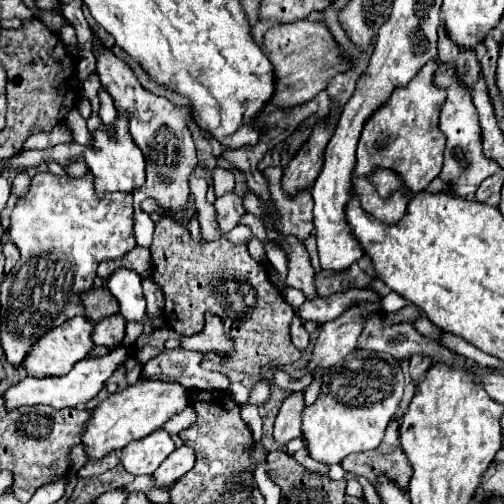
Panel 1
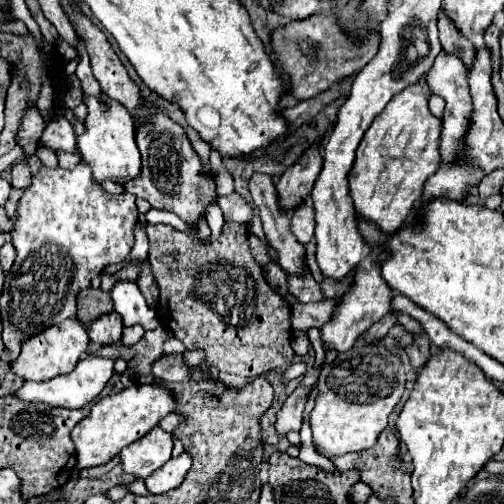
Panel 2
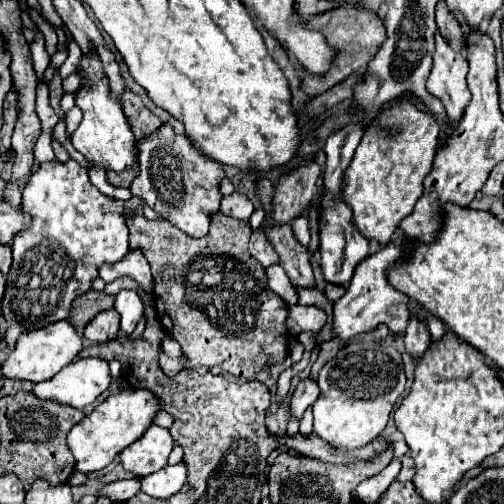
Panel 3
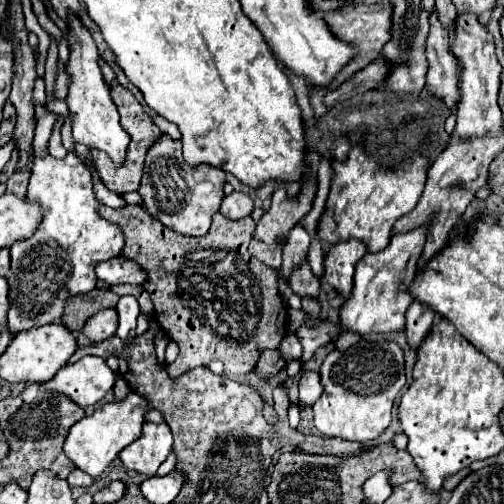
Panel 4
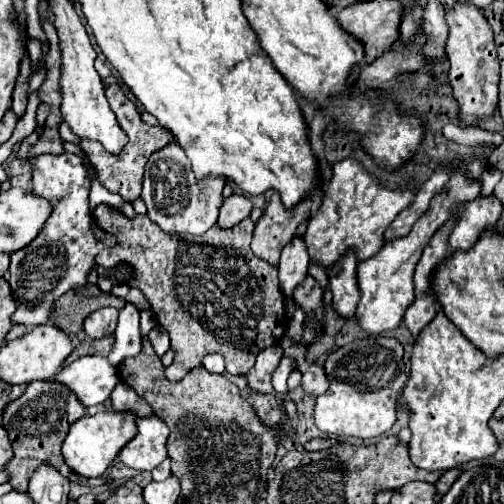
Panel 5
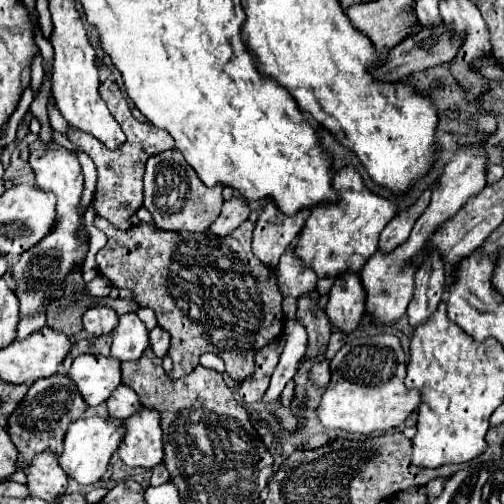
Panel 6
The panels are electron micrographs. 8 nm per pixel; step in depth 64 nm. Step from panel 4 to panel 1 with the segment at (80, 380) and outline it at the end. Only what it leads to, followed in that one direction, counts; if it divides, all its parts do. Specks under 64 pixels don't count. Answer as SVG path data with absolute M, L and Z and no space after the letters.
M124 346L114 348L110 354L100 356L100 358L86 358L80 360L70 374L66 376L50 376L50 378L24 378L18 384L14 384L12 388L6 390L4 400L6 400L6 408L18 408L18 406L32 406L32 404L48 404L52 408L76 408L76 406L84 406L86 402L90 402L106 384L106 380L114 374L114 370L126 362L128 350Z

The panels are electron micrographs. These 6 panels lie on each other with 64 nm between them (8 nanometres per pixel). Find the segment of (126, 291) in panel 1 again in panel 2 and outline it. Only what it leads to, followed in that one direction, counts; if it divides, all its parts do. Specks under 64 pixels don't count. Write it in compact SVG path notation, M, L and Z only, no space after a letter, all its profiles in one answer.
M118 282L112 288L112 300L114 300L114 310L124 320L124 326L140 324L146 330L154 330L156 326L160 326L158 314L148 308L136 282Z

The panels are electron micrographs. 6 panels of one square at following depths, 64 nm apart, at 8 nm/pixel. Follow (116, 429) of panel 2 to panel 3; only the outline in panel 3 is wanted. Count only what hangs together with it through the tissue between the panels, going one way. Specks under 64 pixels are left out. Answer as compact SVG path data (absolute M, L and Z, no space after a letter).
M126 388L100 402L92 414L84 416L80 424L68 432L68 448L76 460L76 468L84 474L104 470L126 446L136 442L146 432L152 418L160 410L158 404L158 398L150 390L134 388Z

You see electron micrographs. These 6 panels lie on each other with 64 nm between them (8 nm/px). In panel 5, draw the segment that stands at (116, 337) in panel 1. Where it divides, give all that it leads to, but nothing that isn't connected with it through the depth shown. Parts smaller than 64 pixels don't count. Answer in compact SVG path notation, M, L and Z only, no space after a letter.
M100 308L86 316L84 320L84 332L90 338L104 338L112 336L118 324L118 310L116 308Z

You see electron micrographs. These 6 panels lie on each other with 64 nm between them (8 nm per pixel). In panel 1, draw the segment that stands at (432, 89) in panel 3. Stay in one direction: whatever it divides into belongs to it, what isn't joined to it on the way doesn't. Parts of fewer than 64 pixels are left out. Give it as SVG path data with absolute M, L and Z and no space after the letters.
M436 60L438 70L434 74L434 86L446 90L446 102L440 110L440 130L446 136L446 150L444 150L444 168L440 172L442 182L452 186L452 192L456 196L468 196L474 194L480 186L480 182L494 172L500 170L500 166L486 158L482 154L482 144L480 144L480 124L478 124L478 112L472 104L470 88L464 86L464 82L458 78L458 72L452 64L444 64L442 60Z

